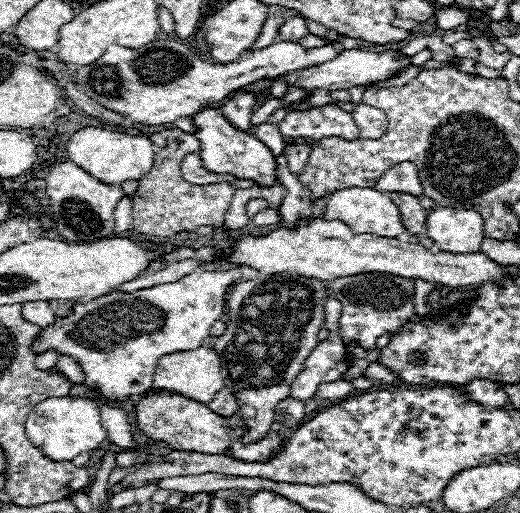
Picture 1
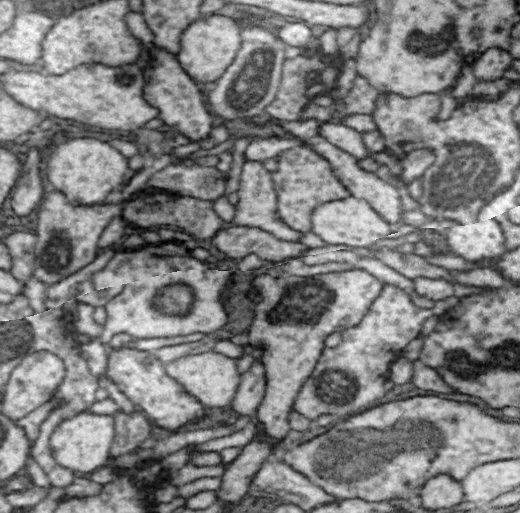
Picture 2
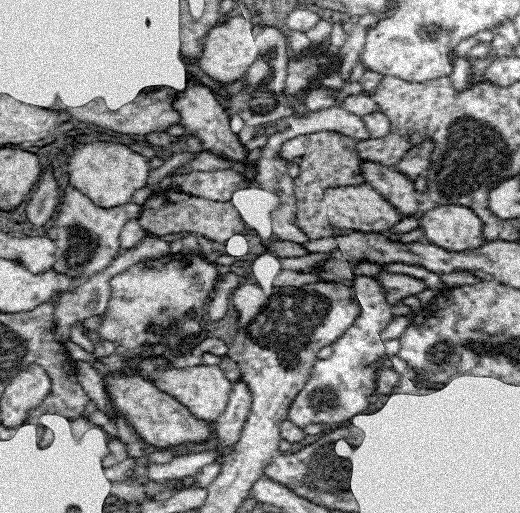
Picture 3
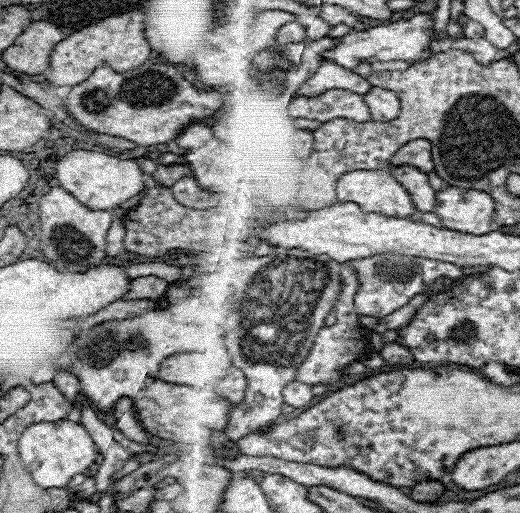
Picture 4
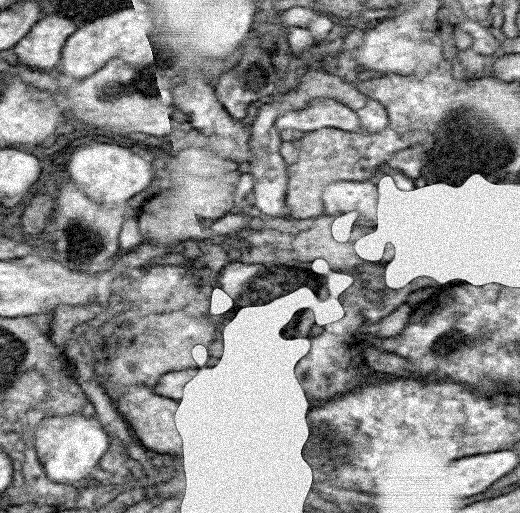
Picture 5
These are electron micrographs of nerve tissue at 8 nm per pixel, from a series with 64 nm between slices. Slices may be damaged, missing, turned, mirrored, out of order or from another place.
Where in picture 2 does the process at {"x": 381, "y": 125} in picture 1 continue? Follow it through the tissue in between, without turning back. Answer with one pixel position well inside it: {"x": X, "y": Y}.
{"x": 374, "y": 142}

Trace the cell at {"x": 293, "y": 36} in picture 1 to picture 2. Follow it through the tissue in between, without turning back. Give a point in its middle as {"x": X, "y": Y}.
{"x": 296, "y": 34}

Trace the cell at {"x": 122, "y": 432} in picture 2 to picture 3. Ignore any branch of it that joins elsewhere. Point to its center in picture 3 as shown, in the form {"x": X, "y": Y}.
{"x": 116, "y": 453}

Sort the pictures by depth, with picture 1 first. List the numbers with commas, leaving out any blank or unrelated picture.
1, 4, 5, 3, 2

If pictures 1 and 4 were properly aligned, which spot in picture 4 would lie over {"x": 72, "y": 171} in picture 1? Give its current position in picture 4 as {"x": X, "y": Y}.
{"x": 63, "y": 192}

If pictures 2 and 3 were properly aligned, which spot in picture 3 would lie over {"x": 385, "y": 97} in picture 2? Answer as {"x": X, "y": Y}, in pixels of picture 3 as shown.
{"x": 395, "y": 84}

